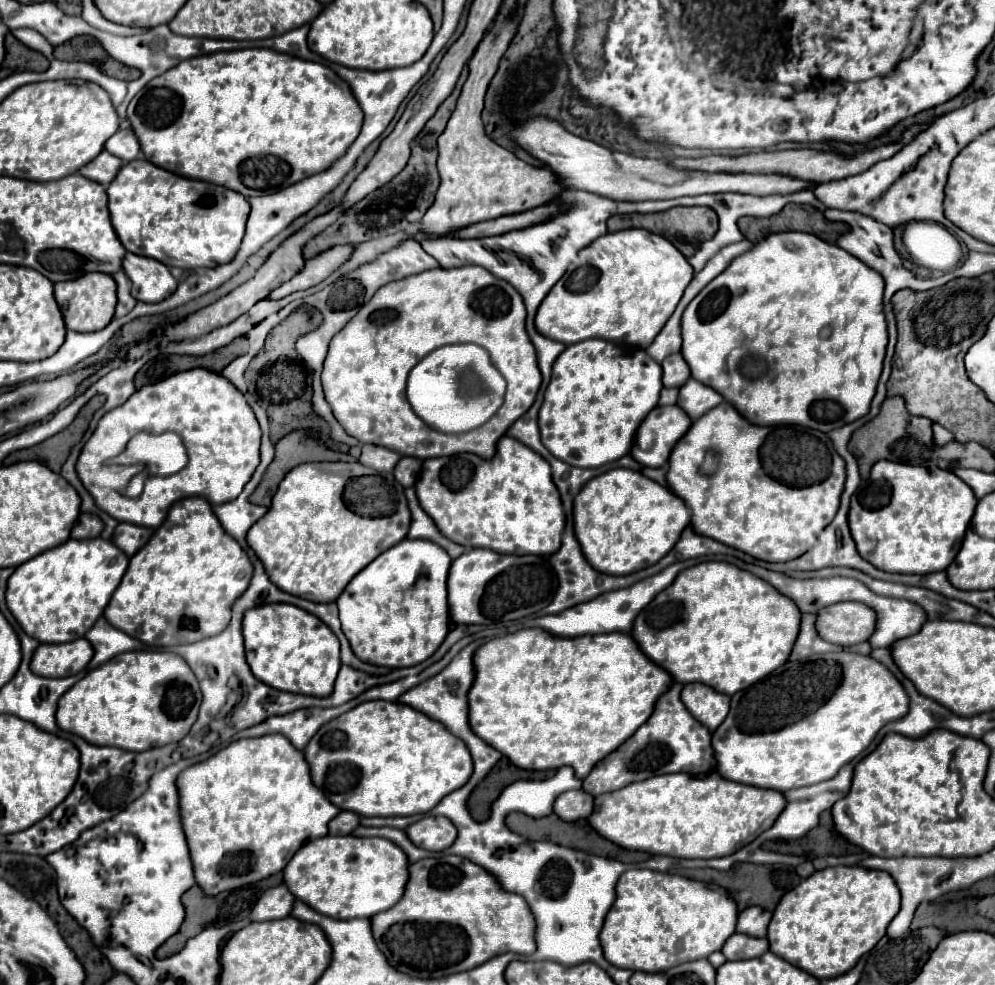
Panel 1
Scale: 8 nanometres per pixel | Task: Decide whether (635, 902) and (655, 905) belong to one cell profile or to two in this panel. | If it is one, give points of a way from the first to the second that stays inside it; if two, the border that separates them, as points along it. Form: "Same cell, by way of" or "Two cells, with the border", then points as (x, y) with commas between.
Same cell, by way of (650, 915)

